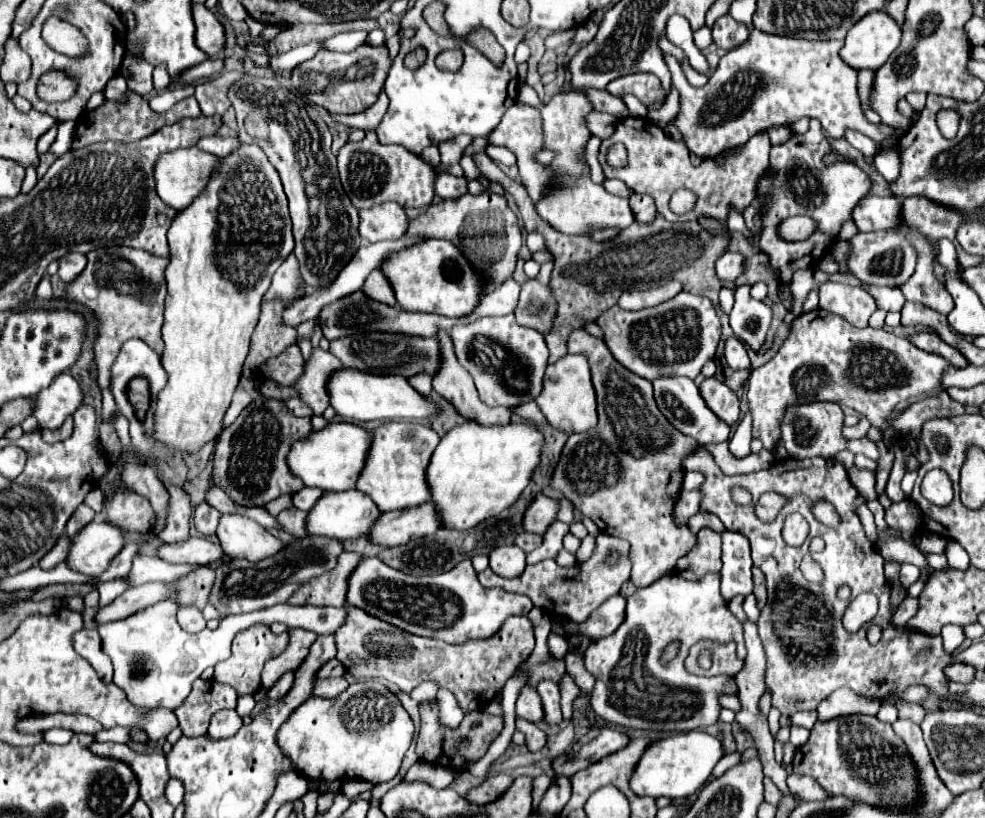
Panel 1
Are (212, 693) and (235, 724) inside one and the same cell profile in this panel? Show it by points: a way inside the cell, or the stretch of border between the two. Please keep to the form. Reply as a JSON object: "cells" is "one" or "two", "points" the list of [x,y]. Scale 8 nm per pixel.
{"cells":"two","points":[[207,735],[209,722],[211,721],[213,714],[216,714],[219,710],[236,709]]}

